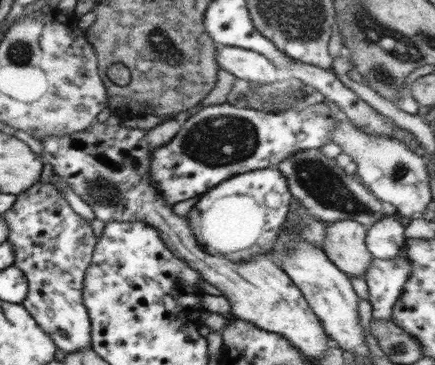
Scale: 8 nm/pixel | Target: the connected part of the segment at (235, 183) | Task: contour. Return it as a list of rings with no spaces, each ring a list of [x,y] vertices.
[[[277,167],[255,169],[244,175],[228,178],[228,181],[222,181],[215,187],[209,188],[200,196],[191,212],[187,213],[188,222],[191,223],[190,226],[194,230],[198,244],[204,245],[206,252],[210,254],[224,255],[234,262],[250,260],[256,256],[268,255],[271,257],[278,232],[287,220],[292,199],[293,195],[290,193],[287,179]]]

